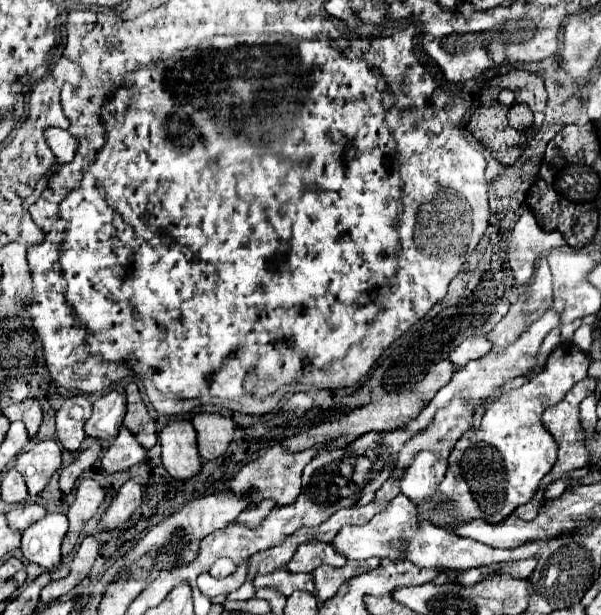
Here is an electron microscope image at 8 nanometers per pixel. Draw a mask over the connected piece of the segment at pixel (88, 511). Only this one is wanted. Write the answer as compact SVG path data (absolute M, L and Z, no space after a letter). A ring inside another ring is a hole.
M83 479L77 487L77 493L75 493L75 501L73 505L69 507L69 531L63 539L63 555L69 555L75 545L77 545L77 539L85 527L85 523L95 515L97 507L103 503L105 499L105 491L103 487L93 481L93 479Z

